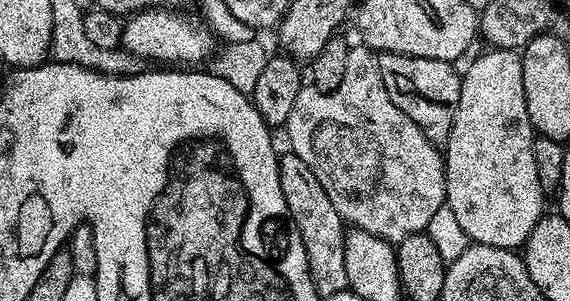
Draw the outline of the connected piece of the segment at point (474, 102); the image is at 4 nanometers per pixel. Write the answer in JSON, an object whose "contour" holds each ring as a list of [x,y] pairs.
{"contour":[[[491,49],[486,52],[468,67],[467,73],[465,69],[461,77],[461,99],[455,109],[453,131],[445,146],[445,205],[453,211],[453,215],[457,215],[457,223],[464,228],[472,242],[515,251],[526,246],[527,236],[545,213],[545,191],[537,175],[534,150],[537,134],[531,128],[527,110],[520,54],[514,49]]]}

